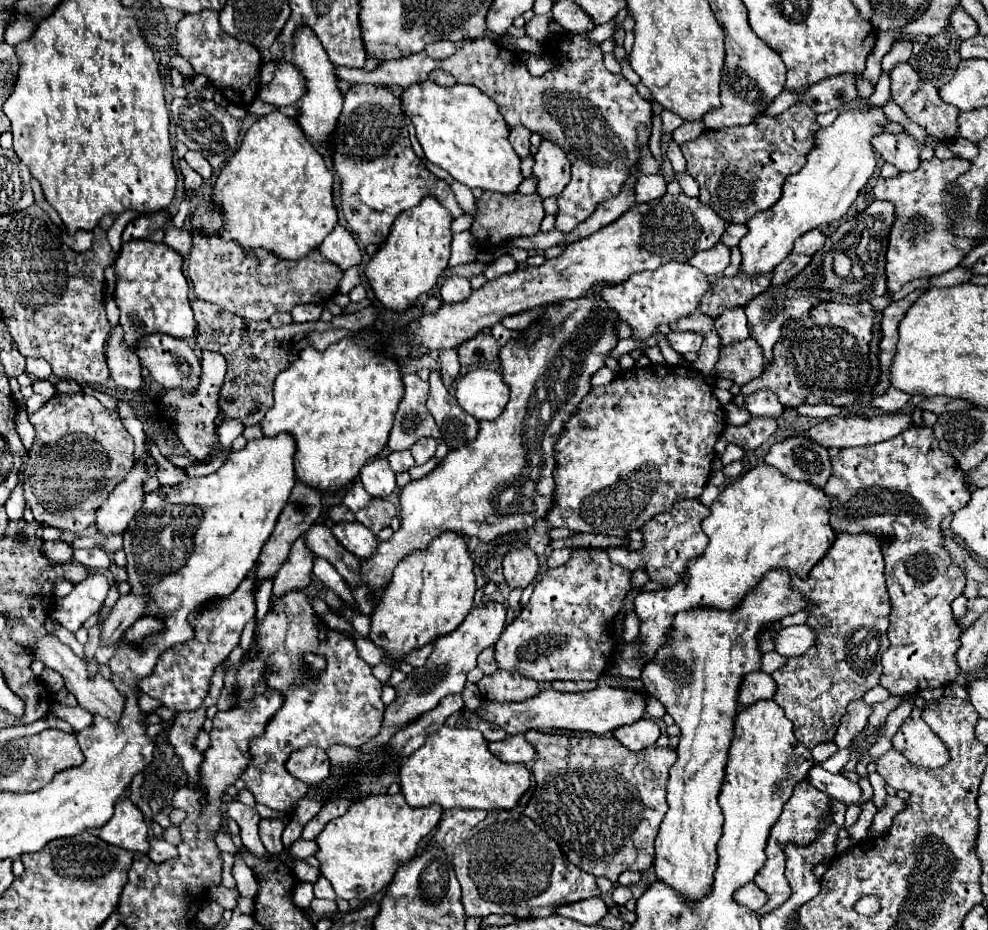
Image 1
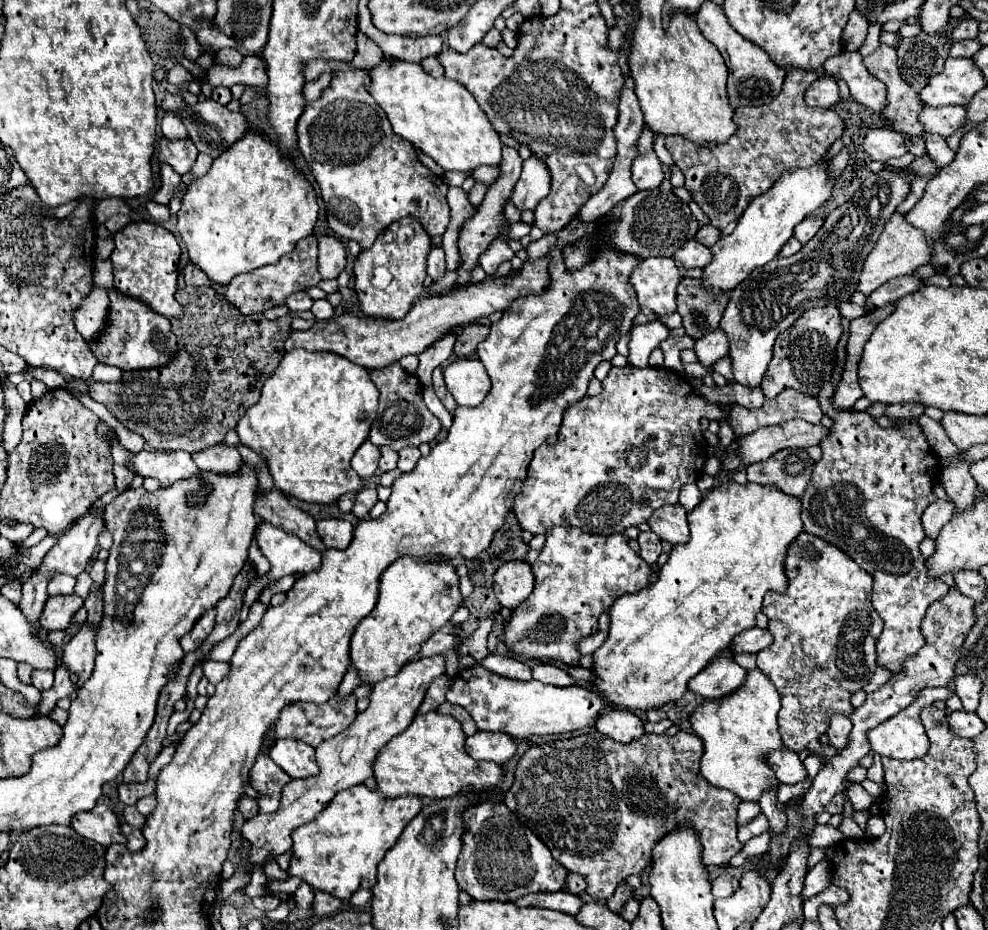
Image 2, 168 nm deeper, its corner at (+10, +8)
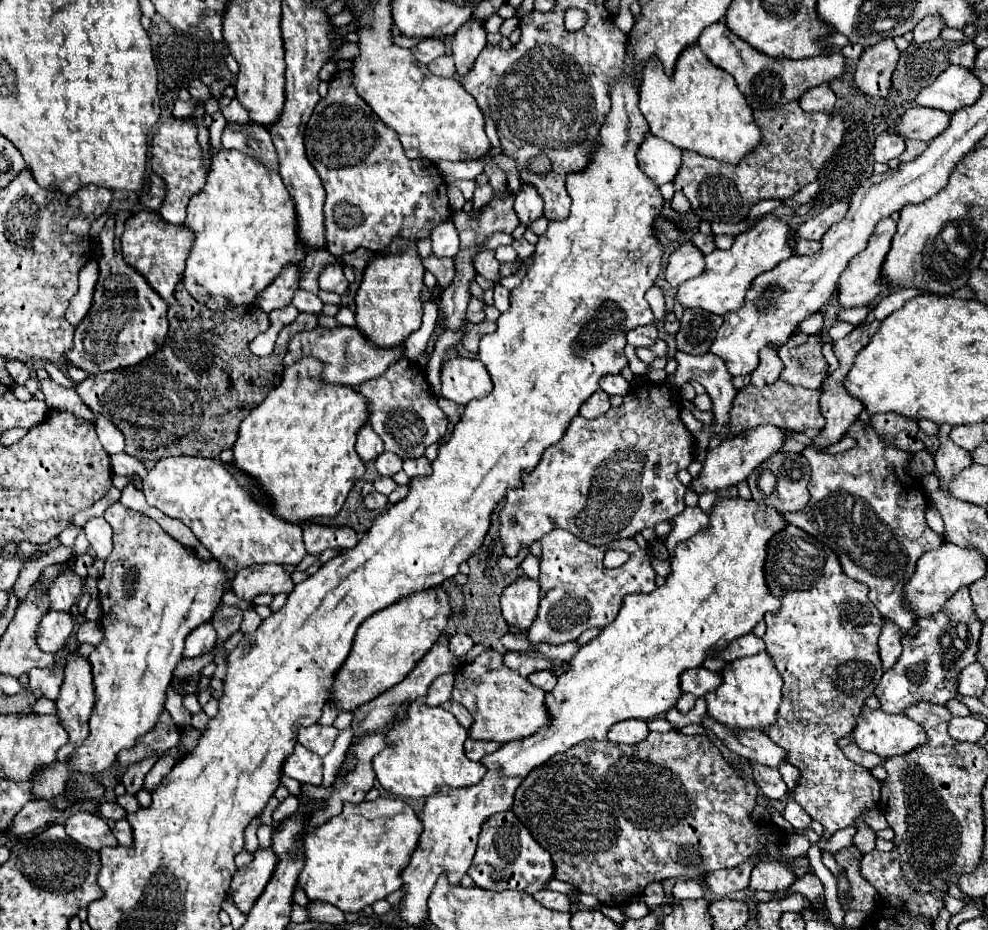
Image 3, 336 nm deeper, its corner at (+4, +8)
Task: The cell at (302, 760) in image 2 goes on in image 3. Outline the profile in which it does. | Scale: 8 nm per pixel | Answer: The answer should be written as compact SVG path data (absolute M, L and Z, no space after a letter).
M300 743L296 745L294 753L284 763L284 773L288 777L298 779L300 783L320 785L322 783L322 757L308 751Z

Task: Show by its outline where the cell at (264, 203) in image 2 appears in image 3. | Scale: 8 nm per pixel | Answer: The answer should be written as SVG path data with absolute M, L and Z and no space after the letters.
M220 149L216 155L212 155L208 181L204 189L190 199L184 225L194 231L196 239L186 259L182 285L198 303L212 311L252 305L258 299L260 291L268 287L286 265L300 263L306 257L296 235L296 211L292 207L288 191L284 191L280 175L268 171L266 167L260 167L260 163L248 159L248 155L240 155L238 151Z

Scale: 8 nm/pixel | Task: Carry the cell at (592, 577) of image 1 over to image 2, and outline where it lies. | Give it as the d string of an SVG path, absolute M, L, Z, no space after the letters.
M552 527L550 531L546 531L546 543L540 551L540 557L532 563L534 591L512 611L510 619L504 625L504 645L526 661L552 659L568 667L576 667L582 657L578 643L598 631L600 613L608 611L620 595L644 589L648 585L650 571L652 569L648 567L648 563L628 547L628 539L620 533L604 537L586 533L580 527Z

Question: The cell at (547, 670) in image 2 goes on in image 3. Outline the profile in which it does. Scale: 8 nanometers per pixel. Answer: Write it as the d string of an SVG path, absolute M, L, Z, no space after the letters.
M552 671L532 673L532 675L528 675L528 681L530 681L534 687L542 689L542 691L552 691L554 685L556 685L556 677L552 675Z

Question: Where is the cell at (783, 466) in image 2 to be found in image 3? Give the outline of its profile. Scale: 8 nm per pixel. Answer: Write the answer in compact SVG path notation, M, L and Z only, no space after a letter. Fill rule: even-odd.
M776 453L772 457L768 457L762 465L758 465L750 475L748 475L748 487L752 491L752 499L756 503L764 503L766 507L772 507L780 513L796 513L802 511L806 507L806 503L810 501L810 493L808 493L808 481L810 481L810 463L804 459L804 455L800 453ZM762 471L770 471L776 477L776 487L770 495L762 493L758 489L758 479Z

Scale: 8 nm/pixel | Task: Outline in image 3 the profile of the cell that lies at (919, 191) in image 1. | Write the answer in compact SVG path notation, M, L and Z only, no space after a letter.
M882 219L874 233L870 235L868 239L868 247L864 251L860 251L846 267L846 271L840 275L838 279L838 303L840 303L840 309L848 309L848 307L862 307L862 305L868 305L876 295L882 293L884 285L880 283L880 267L884 263L884 257L886 257L886 251L890 251L890 241L892 241L892 235L896 233L896 227L894 227L894 221L892 219Z

